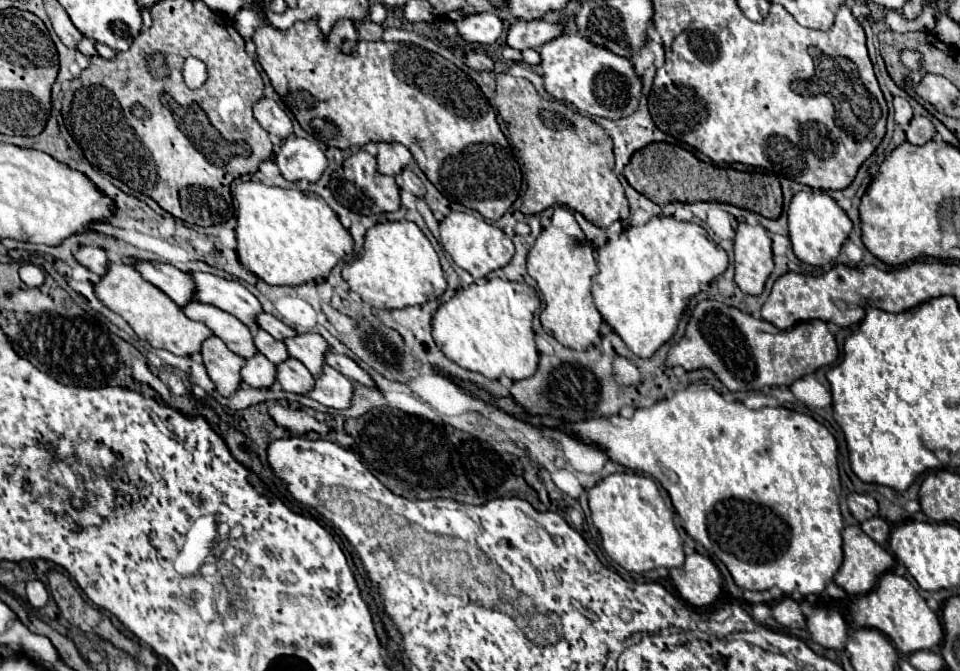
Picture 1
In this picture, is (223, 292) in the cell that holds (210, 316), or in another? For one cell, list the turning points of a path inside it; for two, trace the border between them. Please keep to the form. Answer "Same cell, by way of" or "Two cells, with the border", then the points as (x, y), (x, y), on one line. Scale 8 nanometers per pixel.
Two cells, with the border (194, 300), (216, 306), (218, 309), (234, 315), (234, 317), (237, 317), (245, 326), (252, 330)

